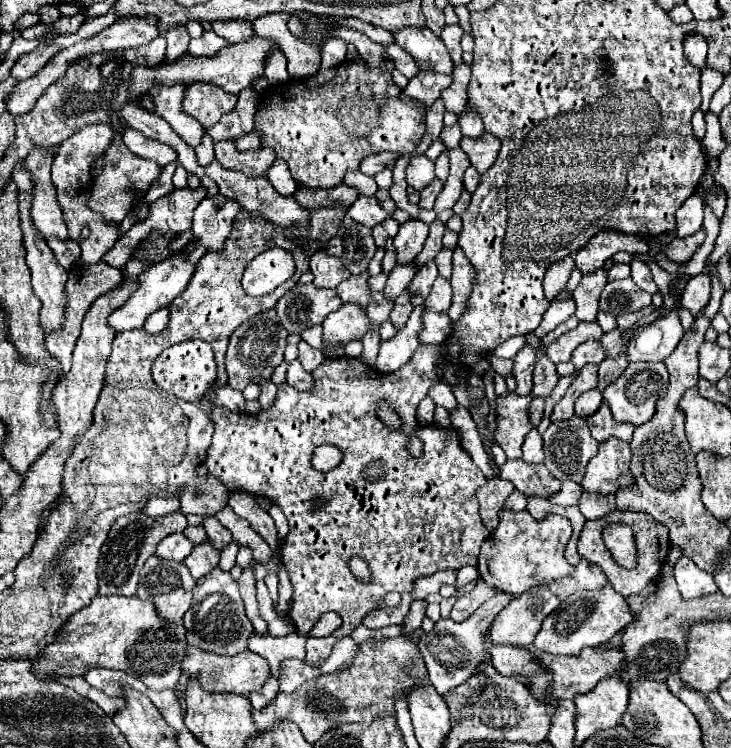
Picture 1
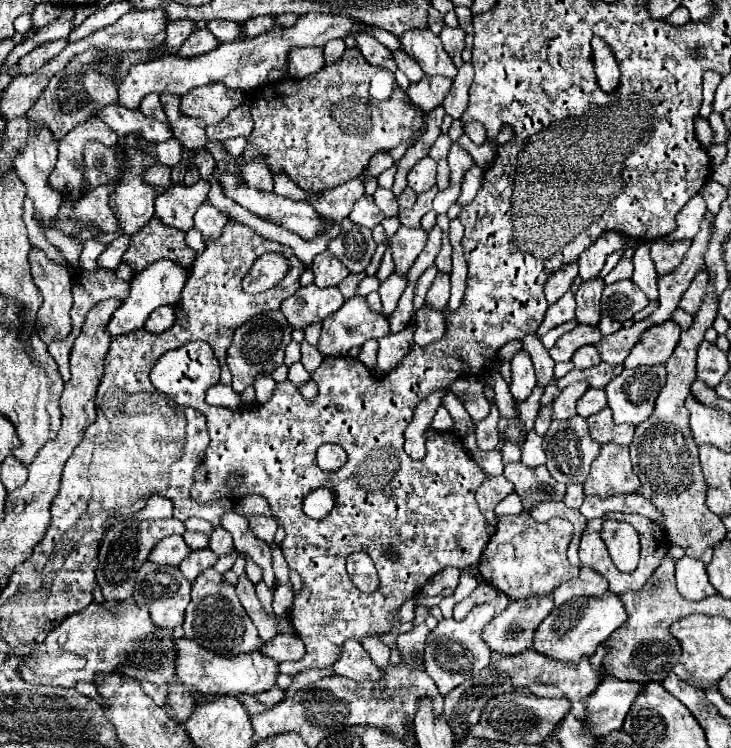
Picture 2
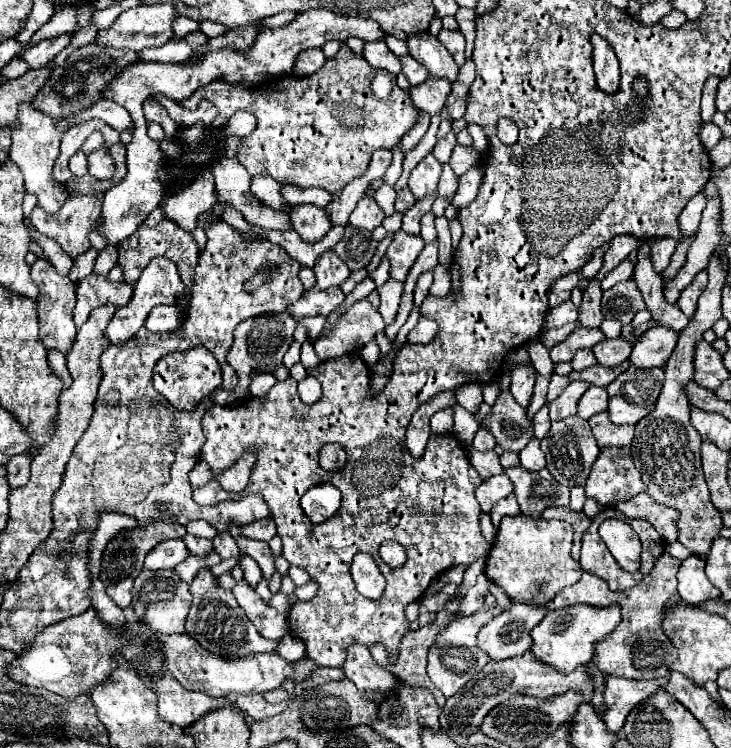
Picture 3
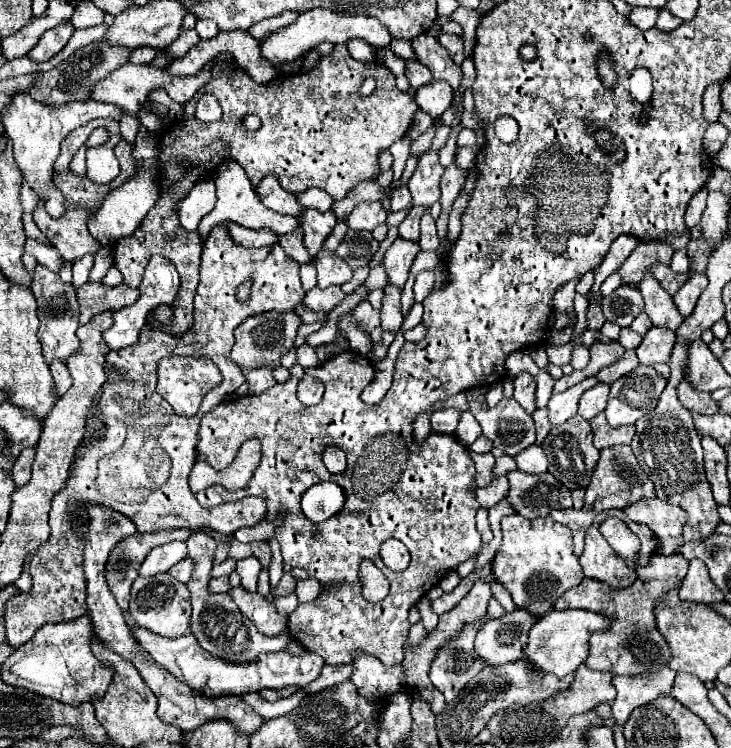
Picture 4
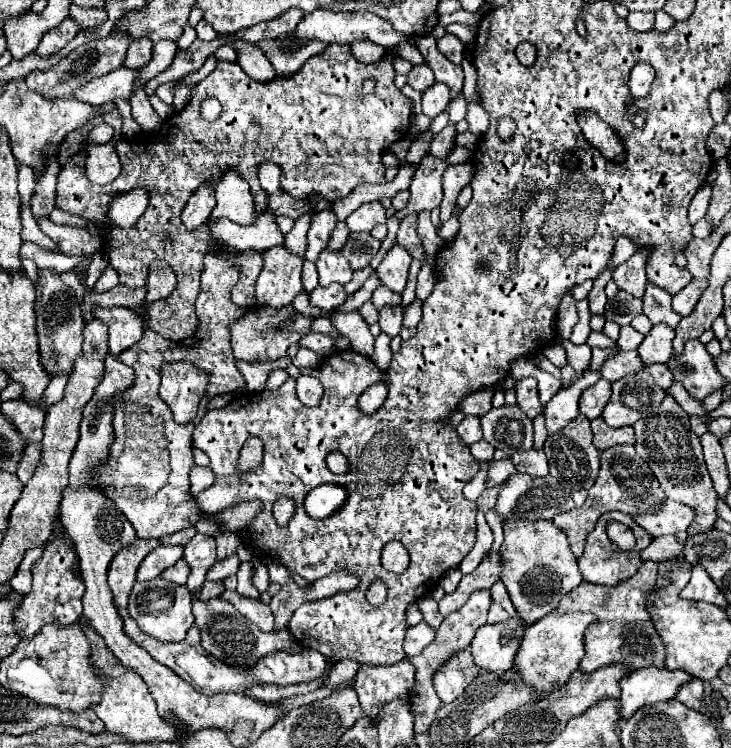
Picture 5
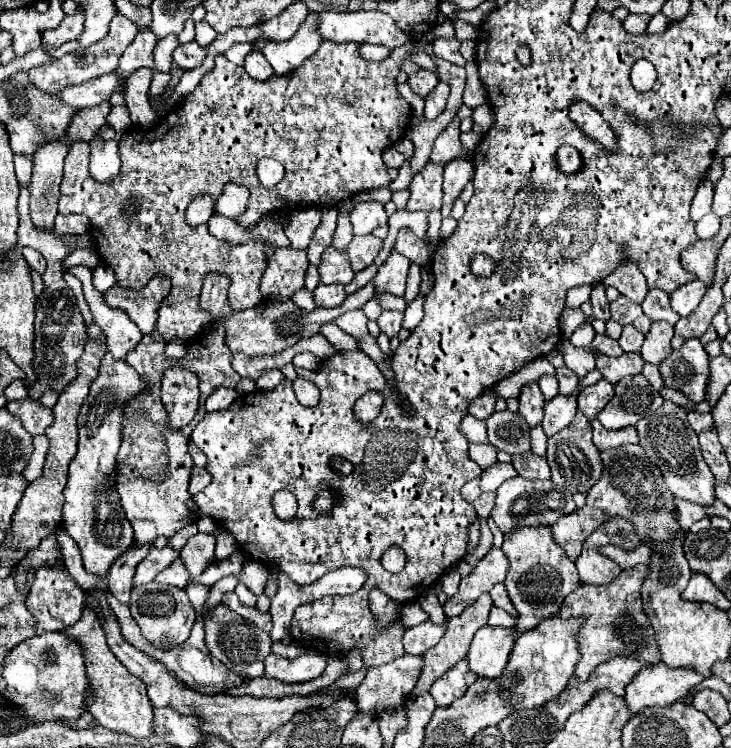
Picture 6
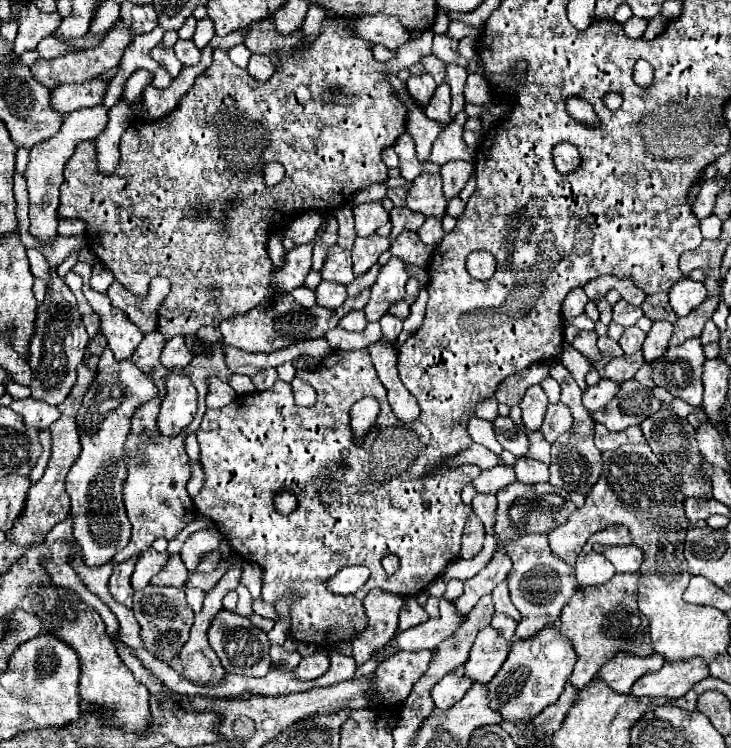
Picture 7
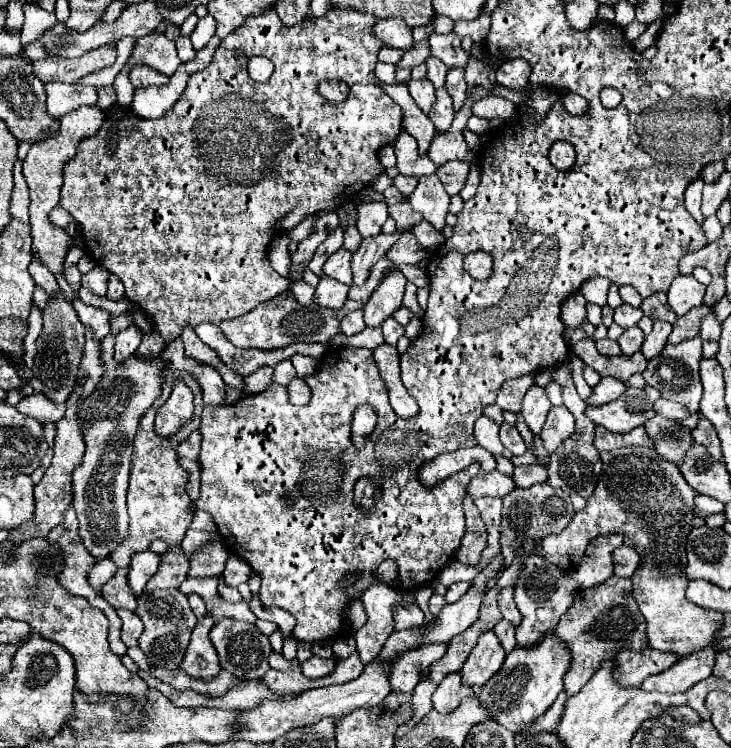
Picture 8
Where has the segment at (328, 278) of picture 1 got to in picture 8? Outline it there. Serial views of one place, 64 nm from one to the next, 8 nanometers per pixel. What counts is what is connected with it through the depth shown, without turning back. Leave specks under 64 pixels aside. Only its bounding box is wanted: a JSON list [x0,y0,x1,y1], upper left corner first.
[324,248,352,284]

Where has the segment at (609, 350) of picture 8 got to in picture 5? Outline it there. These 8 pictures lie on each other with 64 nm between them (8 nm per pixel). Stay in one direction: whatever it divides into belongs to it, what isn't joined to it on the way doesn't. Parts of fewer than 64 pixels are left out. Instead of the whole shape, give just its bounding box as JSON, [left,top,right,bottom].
[586,332,614,346]

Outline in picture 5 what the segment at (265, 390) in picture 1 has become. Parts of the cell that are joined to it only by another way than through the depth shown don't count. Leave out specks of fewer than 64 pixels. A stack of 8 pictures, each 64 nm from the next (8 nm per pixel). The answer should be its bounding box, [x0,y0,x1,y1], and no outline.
[236,356,292,392]

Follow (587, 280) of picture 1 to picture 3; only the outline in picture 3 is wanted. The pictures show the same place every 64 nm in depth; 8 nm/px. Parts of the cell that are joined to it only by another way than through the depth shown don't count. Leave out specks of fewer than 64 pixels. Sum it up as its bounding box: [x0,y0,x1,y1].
[578,280,604,328]

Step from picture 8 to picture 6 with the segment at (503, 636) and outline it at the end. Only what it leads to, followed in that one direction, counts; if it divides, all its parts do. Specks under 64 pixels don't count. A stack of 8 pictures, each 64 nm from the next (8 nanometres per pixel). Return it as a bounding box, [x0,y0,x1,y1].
[488,606,516,628]

